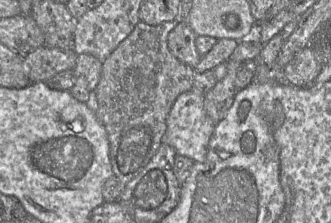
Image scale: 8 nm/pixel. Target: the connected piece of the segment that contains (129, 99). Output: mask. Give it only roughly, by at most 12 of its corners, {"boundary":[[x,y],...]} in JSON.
{"boundary":[[176,19],[139,21],[103,62],[95,114],[112,175],[104,202],[163,142],[194,69],[168,48]]}

